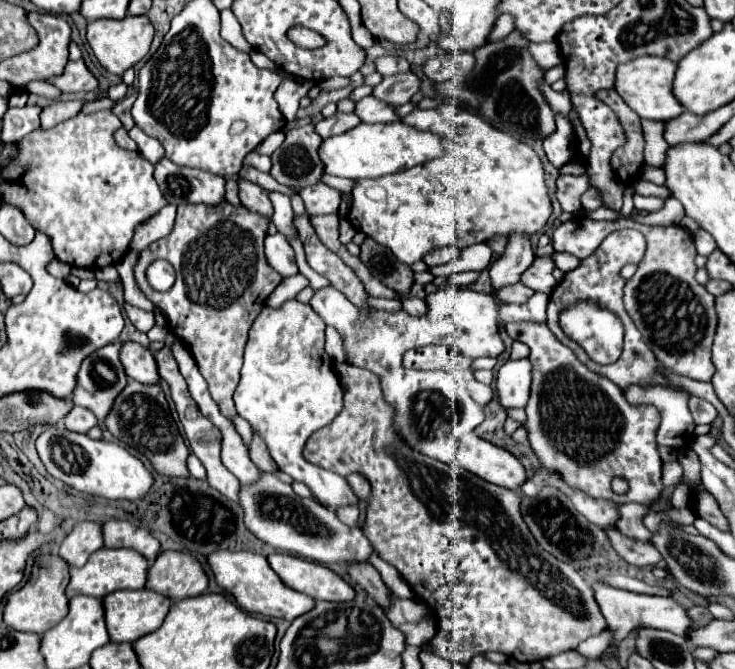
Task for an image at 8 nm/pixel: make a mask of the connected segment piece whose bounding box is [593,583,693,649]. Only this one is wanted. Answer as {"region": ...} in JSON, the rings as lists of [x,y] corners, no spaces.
{"region":[[[595,583],[595,597],[597,603],[601,607],[601,613],[605,615],[609,629],[611,629],[611,643],[609,649],[617,649],[619,643],[637,627],[637,625],[653,625],[655,629],[665,629],[671,631],[675,635],[681,635],[685,639],[689,639],[689,633],[693,631],[693,621],[687,615],[687,609],[677,603],[675,599],[667,599],[667,597],[655,597],[655,595],[639,595],[639,593],[631,593],[631,591],[623,591],[623,589],[615,589],[603,583]]]}

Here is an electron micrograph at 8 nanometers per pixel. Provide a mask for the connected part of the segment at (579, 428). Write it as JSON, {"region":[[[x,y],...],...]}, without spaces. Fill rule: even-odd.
{"region":[[[509,323],[505,331],[531,351],[533,385],[525,407],[525,429],[539,461],[555,469],[567,485],[591,497],[611,499],[615,503],[635,501],[643,505],[657,499],[663,491],[661,457],[655,443],[657,409],[627,405],[623,391],[617,389],[613,381],[585,369],[573,351],[549,333],[545,323]],[[615,477],[627,479],[629,491],[625,495],[613,493],[611,481]]]}

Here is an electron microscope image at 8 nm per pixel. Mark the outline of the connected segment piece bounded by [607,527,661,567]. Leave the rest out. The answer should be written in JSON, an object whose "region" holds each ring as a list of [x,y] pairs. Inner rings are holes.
{"region":[[[607,529],[607,535],[613,543],[613,549],[635,567],[655,567],[661,561],[659,551],[649,541],[635,541],[619,533],[619,529]]]}

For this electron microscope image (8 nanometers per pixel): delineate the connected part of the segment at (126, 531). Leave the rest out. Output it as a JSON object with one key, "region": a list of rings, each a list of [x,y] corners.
{"region":[[[121,519],[107,521],[103,525],[103,537],[105,537],[105,547],[135,549],[149,561],[153,561],[161,551],[161,543],[147,529],[135,527],[129,521],[121,521]]]}

